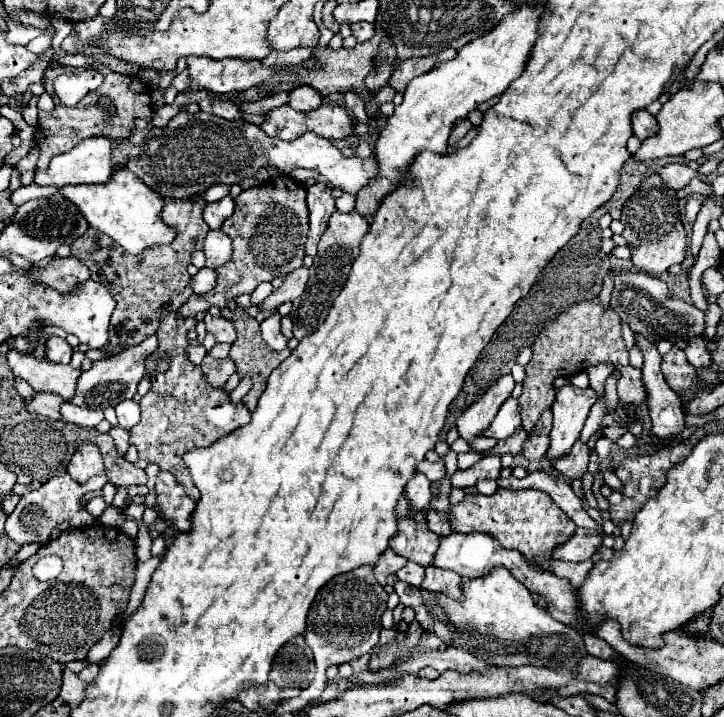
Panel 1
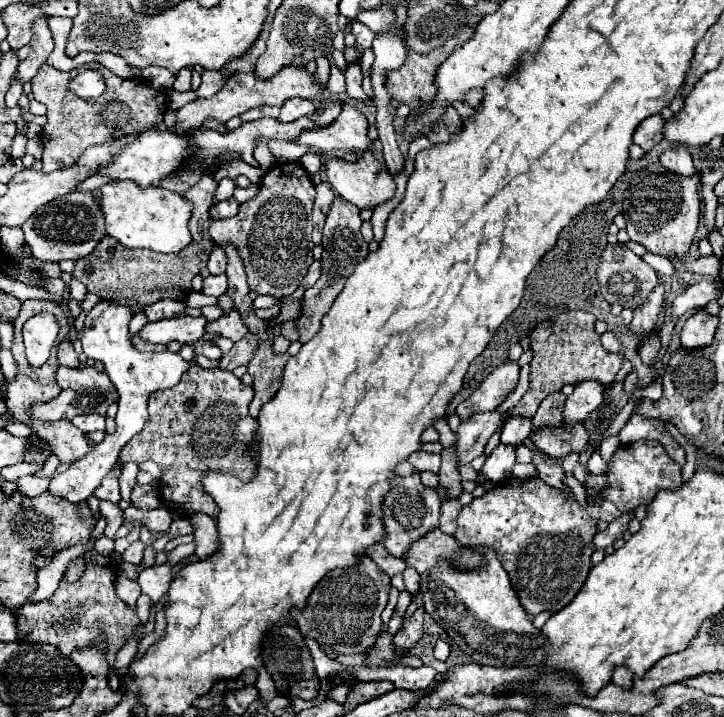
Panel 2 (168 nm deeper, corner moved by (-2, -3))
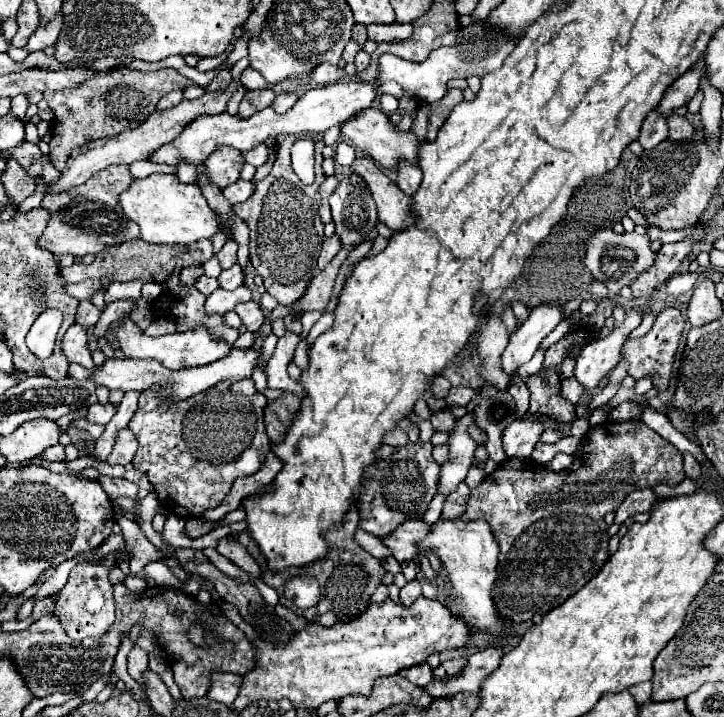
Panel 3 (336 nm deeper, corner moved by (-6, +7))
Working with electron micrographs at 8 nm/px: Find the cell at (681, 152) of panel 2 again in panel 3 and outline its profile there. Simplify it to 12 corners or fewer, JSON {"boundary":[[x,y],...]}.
{"boundary":[[669,116],[669,140],[691,140],[693,126],[681,116]]}

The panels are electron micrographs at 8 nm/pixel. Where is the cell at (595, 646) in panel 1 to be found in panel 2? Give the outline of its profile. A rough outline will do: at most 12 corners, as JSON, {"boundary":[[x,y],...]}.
{"boundary":[[619,666],[613,674],[613,684],[623,690],[633,688],[633,676]]}

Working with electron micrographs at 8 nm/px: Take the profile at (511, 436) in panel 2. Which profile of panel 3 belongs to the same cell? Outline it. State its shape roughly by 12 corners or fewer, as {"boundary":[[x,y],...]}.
{"boundary":[[515,382],[509,394],[515,400],[517,418],[529,410],[529,390],[523,382]]}

